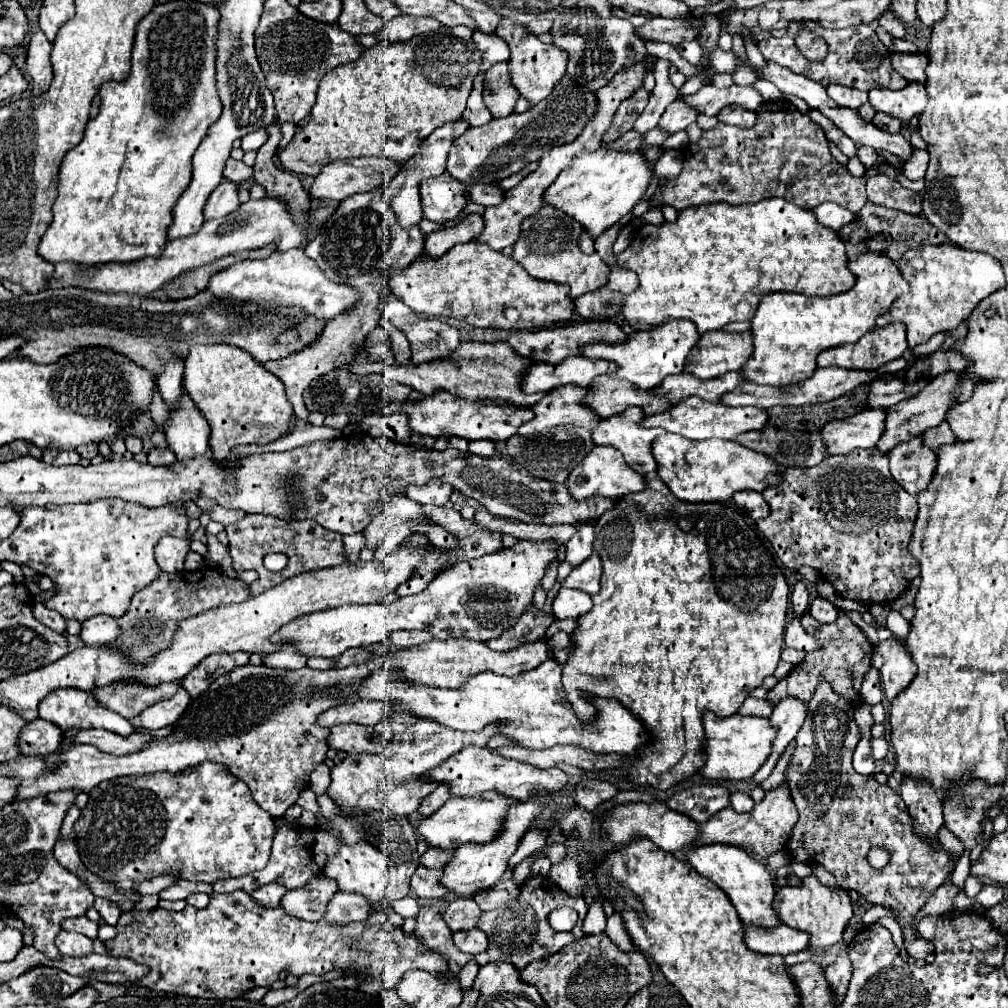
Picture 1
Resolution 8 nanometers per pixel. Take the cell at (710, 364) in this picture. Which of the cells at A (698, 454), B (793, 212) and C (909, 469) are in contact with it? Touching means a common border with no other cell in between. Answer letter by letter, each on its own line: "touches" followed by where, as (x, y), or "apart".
A: apart
B: touches (711, 330)
C: apart

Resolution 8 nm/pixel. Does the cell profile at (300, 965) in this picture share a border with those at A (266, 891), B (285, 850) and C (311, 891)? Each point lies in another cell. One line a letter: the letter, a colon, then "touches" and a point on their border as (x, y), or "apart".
A: touches (261, 904)
B: touches (233, 891)
C: touches (298, 917)

